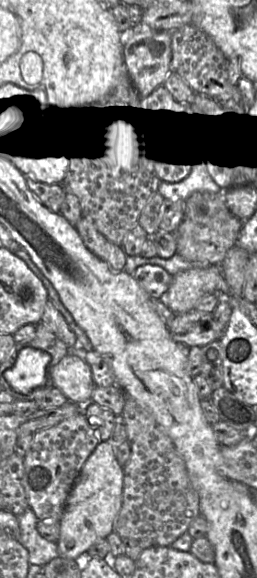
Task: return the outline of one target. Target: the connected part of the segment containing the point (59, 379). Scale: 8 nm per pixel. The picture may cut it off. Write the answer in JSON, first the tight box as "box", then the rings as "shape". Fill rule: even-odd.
{"box":[50,353,95,407],"shape":[[[67,353],[59,363],[50,368],[50,374],[54,387],[60,389],[69,401],[82,407],[91,401],[91,395],[95,383],[92,378],[91,368],[81,357],[81,354]]]}

